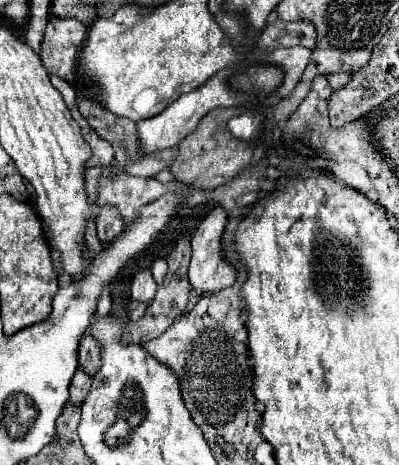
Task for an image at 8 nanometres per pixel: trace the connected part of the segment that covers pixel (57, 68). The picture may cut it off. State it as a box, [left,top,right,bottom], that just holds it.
[40,19,86,85]

